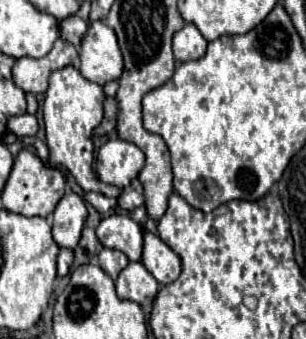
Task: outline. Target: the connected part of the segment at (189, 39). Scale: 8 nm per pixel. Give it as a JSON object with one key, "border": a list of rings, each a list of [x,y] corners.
{"border":[[[186,24],[180,32],[174,34],[172,48],[174,48],[174,58],[180,62],[186,60],[198,60],[206,54],[208,42],[200,34],[200,30],[194,24]]]}

